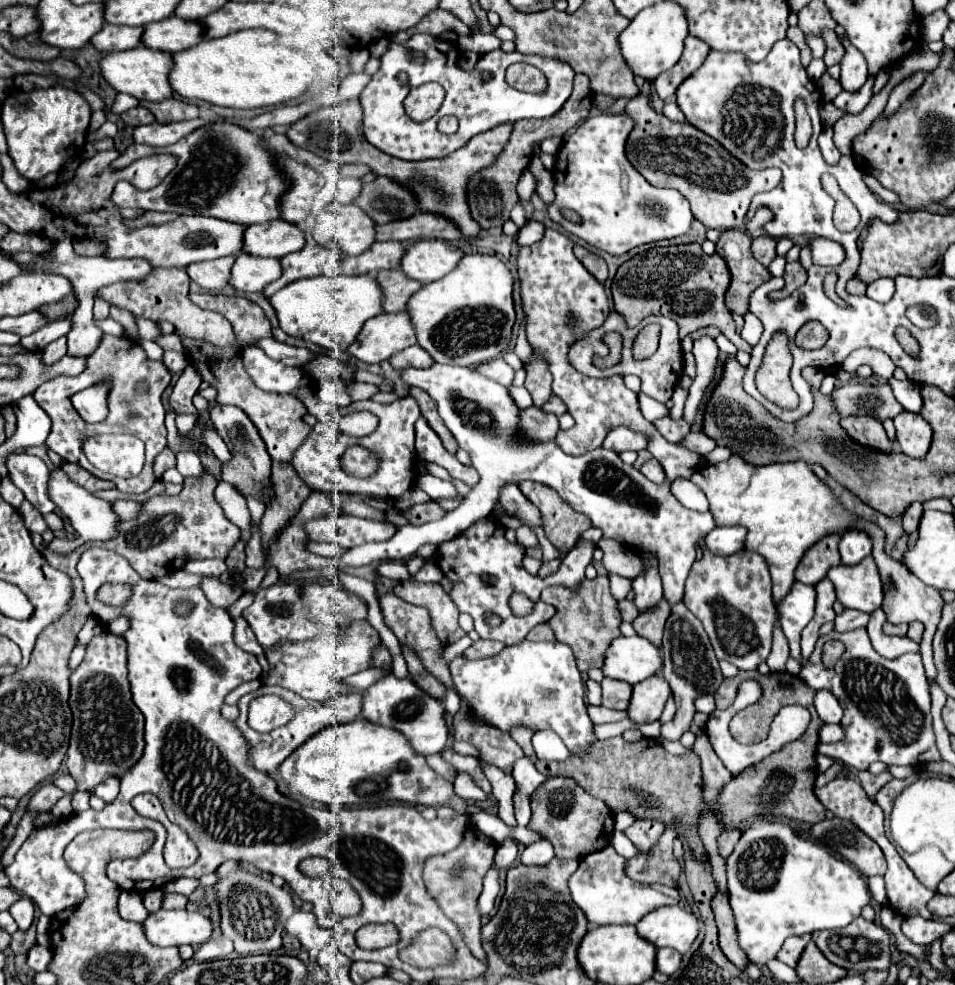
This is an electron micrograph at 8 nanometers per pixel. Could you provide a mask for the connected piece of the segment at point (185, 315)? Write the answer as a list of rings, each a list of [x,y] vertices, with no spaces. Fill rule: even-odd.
[[[154,268],[152,272],[154,274],[150,274],[144,282],[118,282],[102,286],[102,290],[98,290],[94,296],[106,300],[110,306],[126,308],[140,318],[148,318],[154,322],[168,320],[176,326],[176,334],[180,334],[180,338],[210,342],[212,346],[238,346],[232,326],[222,314],[202,310],[194,302],[190,302],[188,298],[190,278],[184,268]]]

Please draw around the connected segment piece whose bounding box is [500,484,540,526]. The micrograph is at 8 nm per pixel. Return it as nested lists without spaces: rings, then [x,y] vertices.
[[[518,484],[514,486],[506,486],[506,490],[502,490],[502,498],[500,498],[500,504],[504,506],[504,510],[512,516],[518,516],[522,520],[526,520],[528,524],[536,526],[540,524],[540,512],[538,508],[526,500],[518,488]]]

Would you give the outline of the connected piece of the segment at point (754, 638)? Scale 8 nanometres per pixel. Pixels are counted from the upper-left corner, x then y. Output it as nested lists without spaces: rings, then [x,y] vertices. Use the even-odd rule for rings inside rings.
[[[700,540],[702,558],[694,562],[686,580],[684,604],[700,618],[720,660],[728,660],[740,670],[756,670],[770,654],[776,624],[768,566],[762,556],[752,552],[742,550],[732,556],[714,556],[702,546]]]

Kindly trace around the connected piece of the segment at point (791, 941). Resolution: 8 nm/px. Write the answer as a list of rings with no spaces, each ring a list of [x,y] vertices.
[[[802,934],[802,936],[792,936],[792,938],[788,938],[788,940],[784,942],[782,950],[776,954],[776,958],[778,958],[780,962],[788,964],[788,966],[796,966],[796,962],[798,962],[804,946],[808,944],[808,940],[810,940],[810,934]]]

